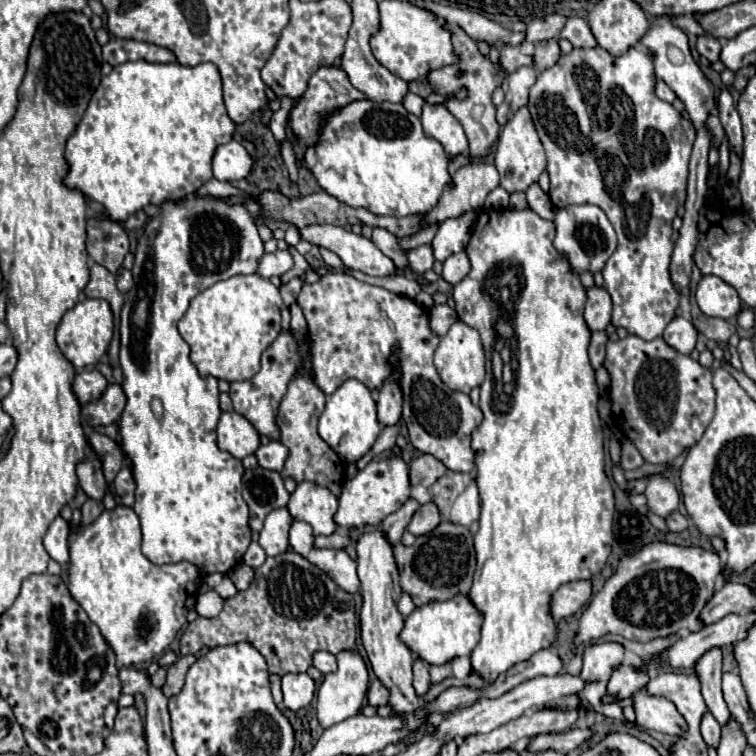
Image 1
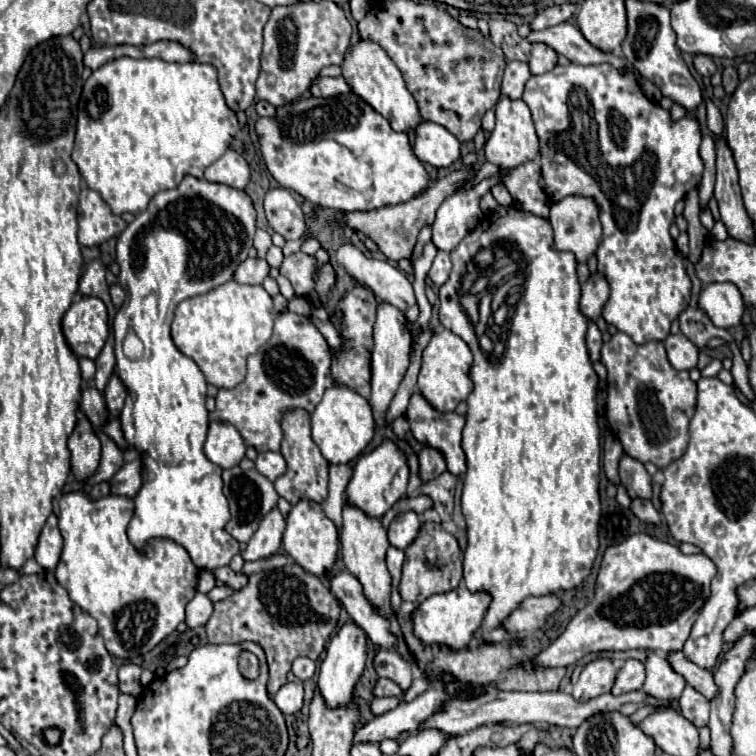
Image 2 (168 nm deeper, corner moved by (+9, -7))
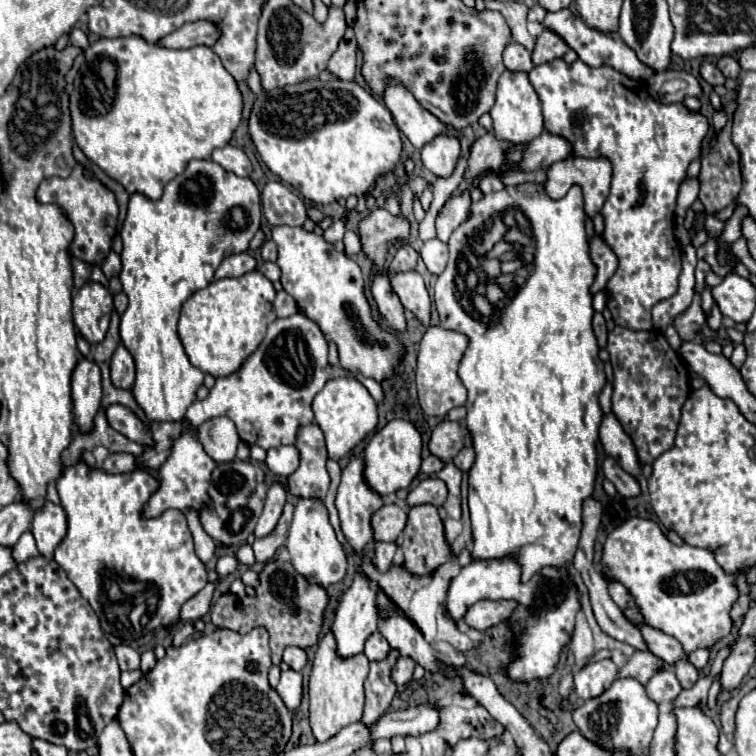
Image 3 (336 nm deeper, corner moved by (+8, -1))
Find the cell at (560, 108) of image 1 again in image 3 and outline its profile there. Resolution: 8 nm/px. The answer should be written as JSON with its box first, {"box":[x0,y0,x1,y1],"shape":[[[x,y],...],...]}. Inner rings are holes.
{"box":[530,58,708,330],"shape":[[[562,58],[534,66],[530,82],[540,94],[544,128],[552,134],[564,136],[572,142],[574,156],[610,158],[612,162],[612,190],[602,206],[606,222],[604,240],[618,256],[618,270],[608,280],[606,292],[610,296],[608,308],[618,326],[630,330],[652,330],[650,310],[660,300],[666,300],[678,290],[678,274],[682,270],[682,246],[674,238],[674,208],[680,182],[686,178],[688,164],[700,156],[702,140],[708,134],[708,120],[700,112],[690,112],[684,104],[656,102],[644,82],[632,80],[610,66],[592,68],[582,60],[566,64]]]}

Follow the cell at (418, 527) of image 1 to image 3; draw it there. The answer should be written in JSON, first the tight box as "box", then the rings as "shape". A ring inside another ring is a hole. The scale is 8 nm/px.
{"box":[370,504,408,542],"shape":[[[386,504],[380,510],[376,510],[370,520],[374,540],[396,542],[406,526],[406,518],[408,518],[408,514],[404,510],[400,510],[396,504]]]}

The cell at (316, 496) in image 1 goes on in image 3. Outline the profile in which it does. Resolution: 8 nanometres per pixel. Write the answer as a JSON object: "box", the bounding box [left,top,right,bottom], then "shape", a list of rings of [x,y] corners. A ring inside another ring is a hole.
{"box":[286,498,346,588],"shape":[[[300,498],[294,508],[294,520],[290,524],[290,532],[286,538],[286,548],[292,556],[294,570],[304,576],[310,584],[318,584],[328,588],[336,584],[346,574],[346,554],[336,538],[336,532],[328,520],[328,510],[318,498]]]}

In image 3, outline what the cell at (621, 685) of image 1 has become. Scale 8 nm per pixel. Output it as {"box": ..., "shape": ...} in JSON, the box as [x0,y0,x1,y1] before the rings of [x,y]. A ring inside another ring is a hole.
{"box":[618,650,672,684],"shape":[[[638,650],[630,660],[628,664],[620,670],[618,676],[630,676],[630,678],[636,678],[640,684],[648,684],[648,680],[660,672],[660,670],[672,670],[670,664],[666,664],[664,660],[660,660],[658,656],[654,656],[652,652],[642,652]]]}

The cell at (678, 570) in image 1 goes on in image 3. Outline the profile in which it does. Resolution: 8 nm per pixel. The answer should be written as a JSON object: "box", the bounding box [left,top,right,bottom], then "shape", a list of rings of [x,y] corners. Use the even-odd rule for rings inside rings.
{"box":[602,518,738,654],"shape":[[[630,518],[608,534],[602,552],[604,566],[612,566],[612,578],[624,582],[636,594],[644,620],[676,638],[686,654],[698,648],[712,648],[730,633],[730,608],[738,600],[736,574],[726,574],[712,550],[690,544],[676,546],[656,522]]]}

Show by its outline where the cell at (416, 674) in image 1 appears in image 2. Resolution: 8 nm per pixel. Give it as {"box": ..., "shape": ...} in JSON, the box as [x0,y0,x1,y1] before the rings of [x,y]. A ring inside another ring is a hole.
{"box":[375,650,413,692],"shape":[[[379,650],[375,654],[375,670],[377,670],[377,674],[381,678],[389,678],[395,684],[399,684],[399,688],[403,692],[413,682],[413,676],[411,676],[413,664],[405,656],[401,656],[399,652],[395,652],[395,650]]]}

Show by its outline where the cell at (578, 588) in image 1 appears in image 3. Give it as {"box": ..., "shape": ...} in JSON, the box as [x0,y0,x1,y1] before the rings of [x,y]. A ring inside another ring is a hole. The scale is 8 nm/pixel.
{"box":[464,600,516,630],"shape":[[[480,600],[476,604],[472,604],[466,614],[464,614],[464,622],[470,628],[476,630],[486,630],[498,622],[504,622],[508,618],[508,614],[512,614],[512,606],[516,606],[514,602],[508,600]]]}

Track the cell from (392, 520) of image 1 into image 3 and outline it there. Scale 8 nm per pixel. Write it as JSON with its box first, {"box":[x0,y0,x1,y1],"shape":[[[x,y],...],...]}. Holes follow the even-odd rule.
{"box":[406,478,448,506],"shape":[[[426,478],[408,494],[406,502],[408,506],[418,506],[418,504],[442,506],[446,496],[448,496],[448,488],[440,478]]]}

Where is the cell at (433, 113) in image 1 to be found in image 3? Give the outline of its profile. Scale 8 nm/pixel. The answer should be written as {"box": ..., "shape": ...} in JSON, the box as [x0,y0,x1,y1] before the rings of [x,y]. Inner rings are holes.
{"box":[422,136,460,178],"shape":[[[440,136],[422,148],[424,166],[438,178],[452,176],[458,158],[460,158],[460,142],[456,138]]]}

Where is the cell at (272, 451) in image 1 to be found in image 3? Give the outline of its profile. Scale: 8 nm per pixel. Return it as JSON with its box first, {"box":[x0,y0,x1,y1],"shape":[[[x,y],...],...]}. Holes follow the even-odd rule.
{"box":[266,446,300,478],"shape":[[[296,446],[270,448],[268,456],[266,456],[266,464],[274,474],[288,478],[300,464],[300,452],[298,452]]]}

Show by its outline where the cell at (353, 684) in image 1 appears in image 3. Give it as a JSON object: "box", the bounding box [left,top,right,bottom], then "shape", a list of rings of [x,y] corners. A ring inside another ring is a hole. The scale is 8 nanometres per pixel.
{"box":[332,572,380,658],"shape":[[[354,572],[352,586],[344,592],[340,608],[334,618],[334,626],[332,626],[332,632],[336,634],[336,642],[338,642],[338,654],[342,658],[348,658],[352,654],[360,654],[364,650],[364,642],[366,642],[368,634],[372,634],[378,628],[378,622],[380,622],[378,592],[380,592],[380,588],[372,586],[370,580],[362,572]]]}

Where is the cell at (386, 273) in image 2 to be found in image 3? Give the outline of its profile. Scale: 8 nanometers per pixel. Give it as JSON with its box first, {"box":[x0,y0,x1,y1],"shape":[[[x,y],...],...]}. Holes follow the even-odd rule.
{"box":[390,272,430,326],"shape":[[[418,272],[394,274],[390,276],[394,292],[400,296],[400,302],[410,310],[422,326],[430,326],[430,294],[424,292],[424,280]]]}

